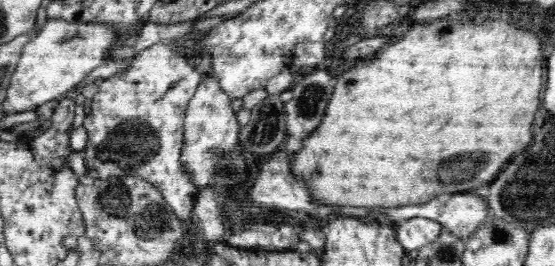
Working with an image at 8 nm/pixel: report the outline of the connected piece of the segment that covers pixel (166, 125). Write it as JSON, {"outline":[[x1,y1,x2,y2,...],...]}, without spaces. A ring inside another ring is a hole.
{"outline":[[174,42,155,43,132,55,131,67,105,78,98,85,98,92,92,97,91,113,86,115,82,124,88,135,83,151,88,175,99,179,124,175,146,179,162,194,165,202,173,208,175,216,185,226,189,223,189,214,194,211,199,194,197,185,193,184,187,171,183,170,179,159,184,145,184,115,190,99,198,90,202,75,195,70,192,57,179,55,173,44]]}

